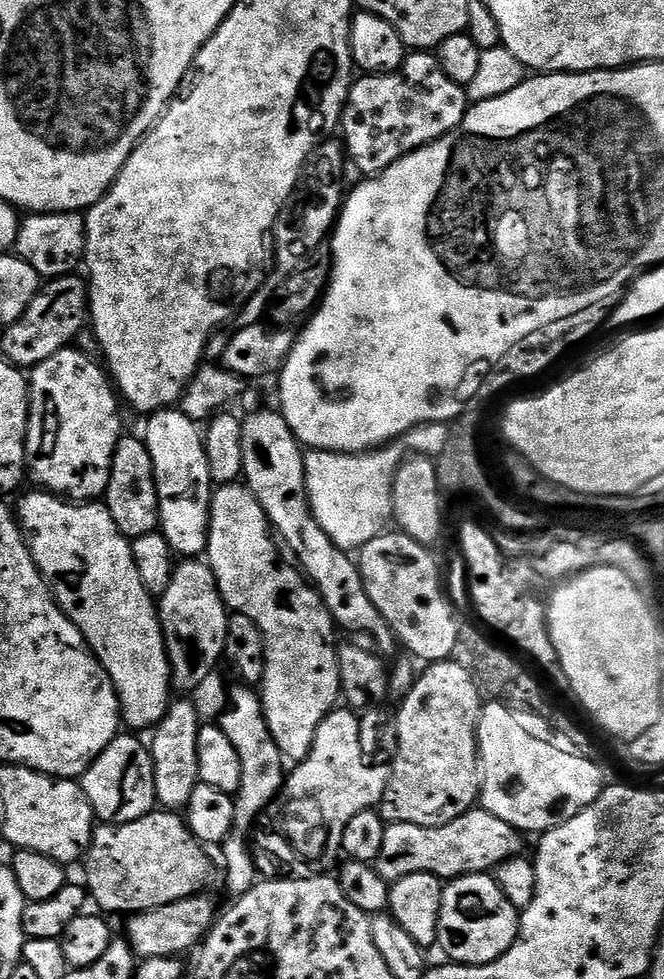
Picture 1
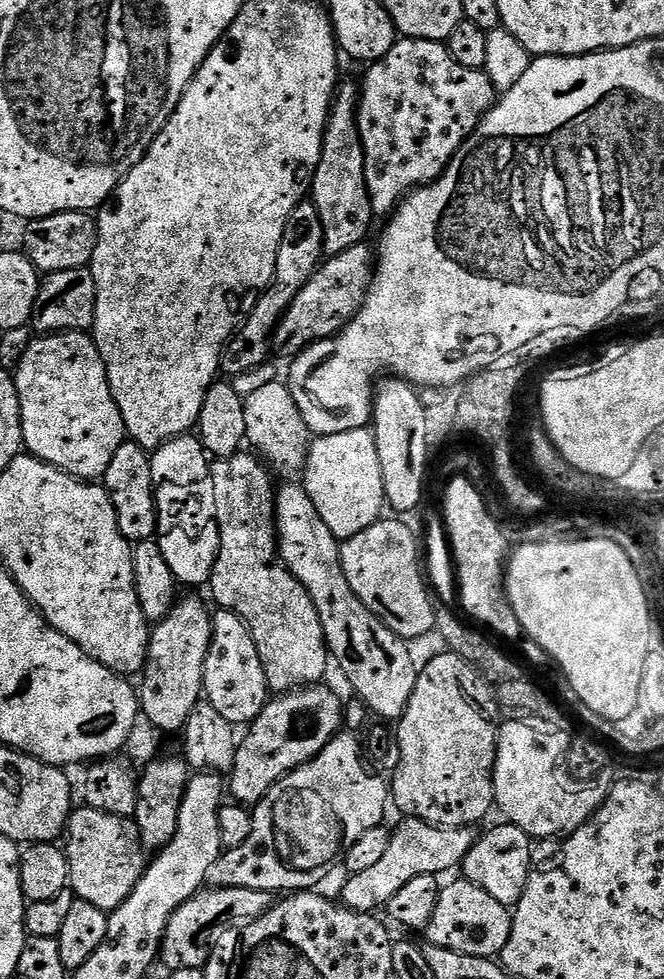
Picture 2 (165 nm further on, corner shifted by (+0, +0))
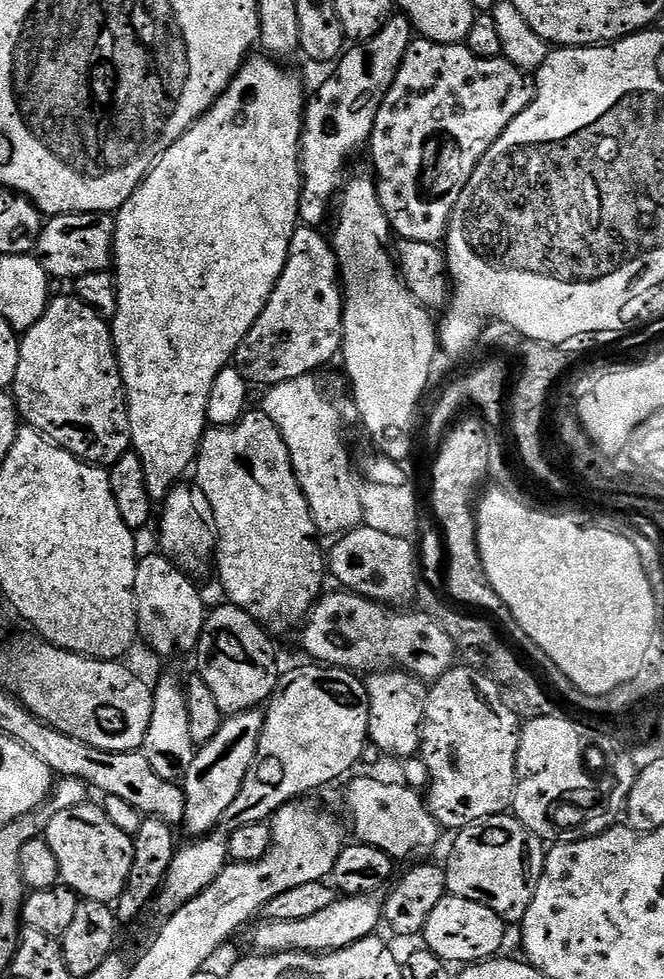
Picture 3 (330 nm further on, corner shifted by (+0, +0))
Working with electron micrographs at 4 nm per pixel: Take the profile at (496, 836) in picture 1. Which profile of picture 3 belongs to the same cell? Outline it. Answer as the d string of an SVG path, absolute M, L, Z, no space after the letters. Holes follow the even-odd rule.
M365 894L363 896L344 896L343 898L337 898L333 904L326 906L324 910L318 910L318 914L310 914L310 918L298 918L297 920L270 920L267 918L261 919L261 924L257 926L252 932L252 944L253 949L259 950L261 953L267 954L270 952L332 952L335 948L345 948L350 946L354 942L358 942L362 938L373 935L377 931L376 927L381 927L382 924L382 904L379 899L375 900L375 895Z

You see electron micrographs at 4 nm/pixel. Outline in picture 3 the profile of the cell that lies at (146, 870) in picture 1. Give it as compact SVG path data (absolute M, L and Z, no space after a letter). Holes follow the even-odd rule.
M89 802L82 806L70 806L66 810L58 810L58 814L50 818L46 830L42 833L42 839L47 842L50 850L54 852L54 858L58 860L63 887L75 892L81 900L93 900L107 905L118 900L130 876L133 837L118 830L118 826L114 826L114 822L106 818L104 809L99 803Z

